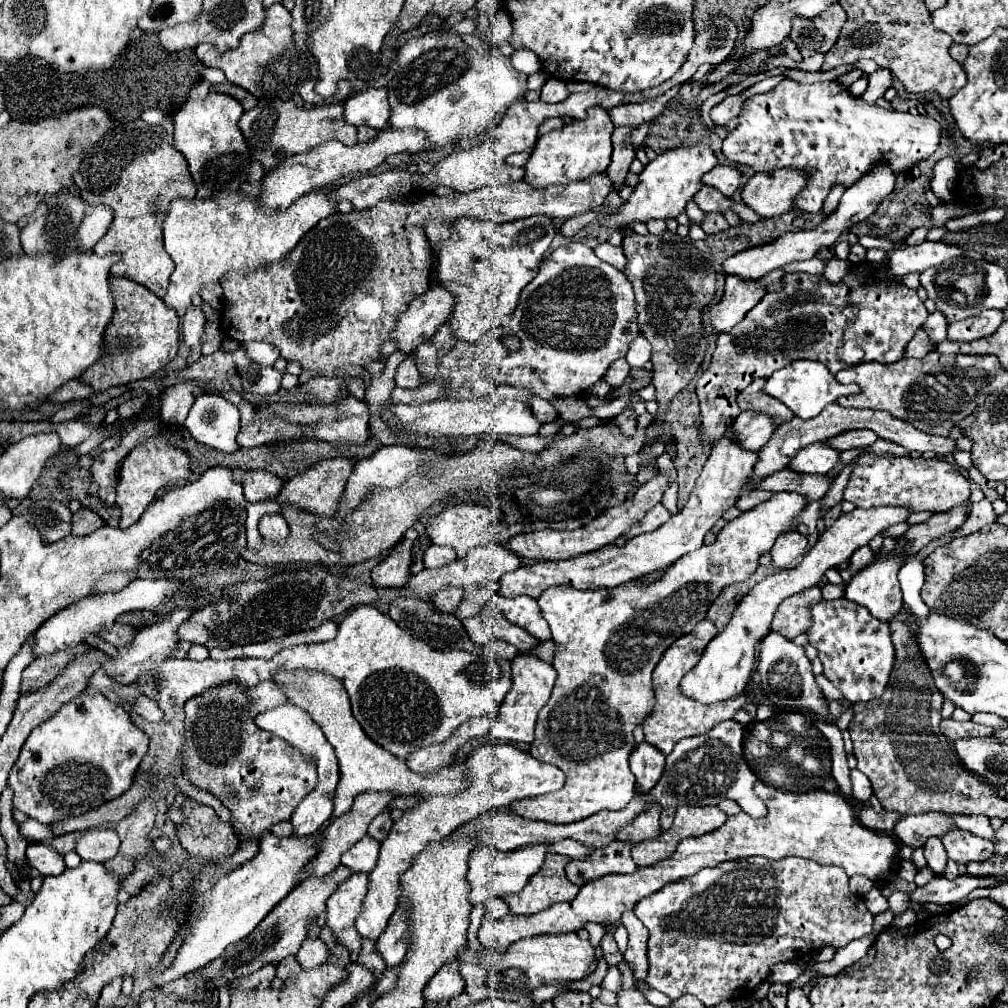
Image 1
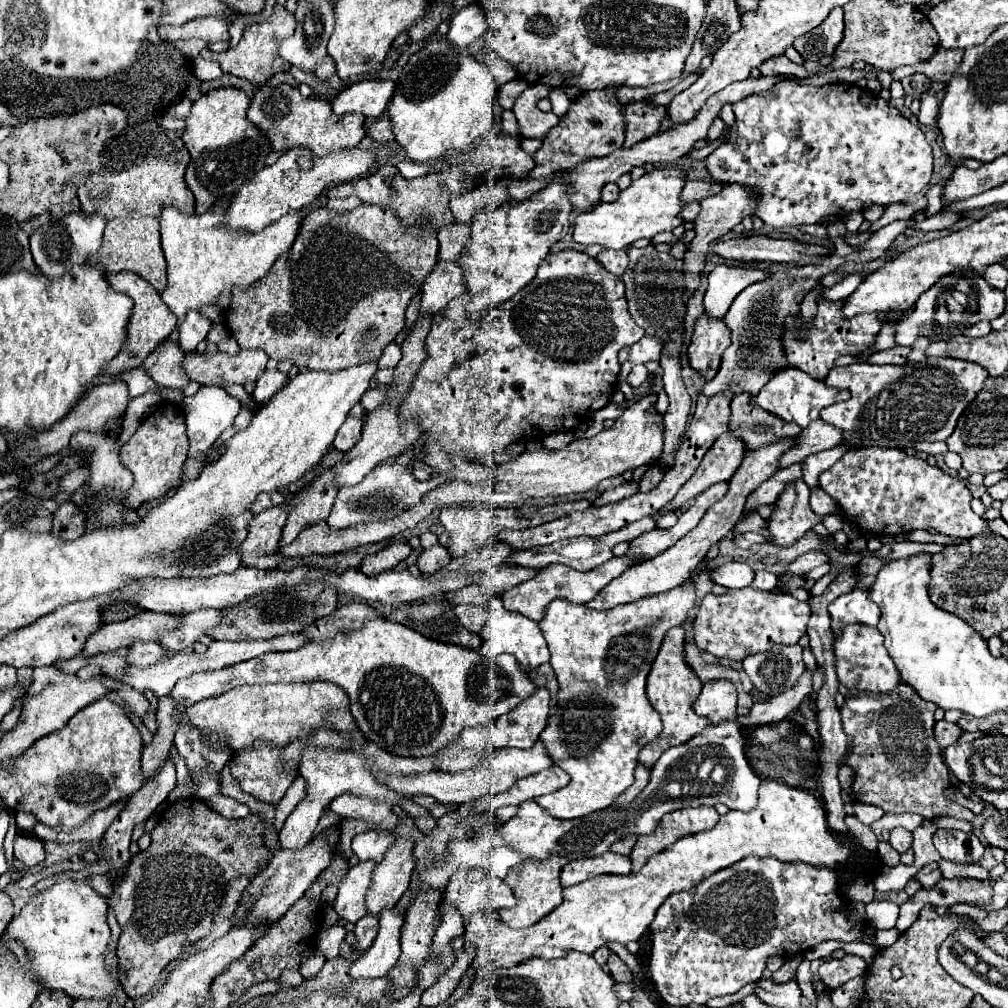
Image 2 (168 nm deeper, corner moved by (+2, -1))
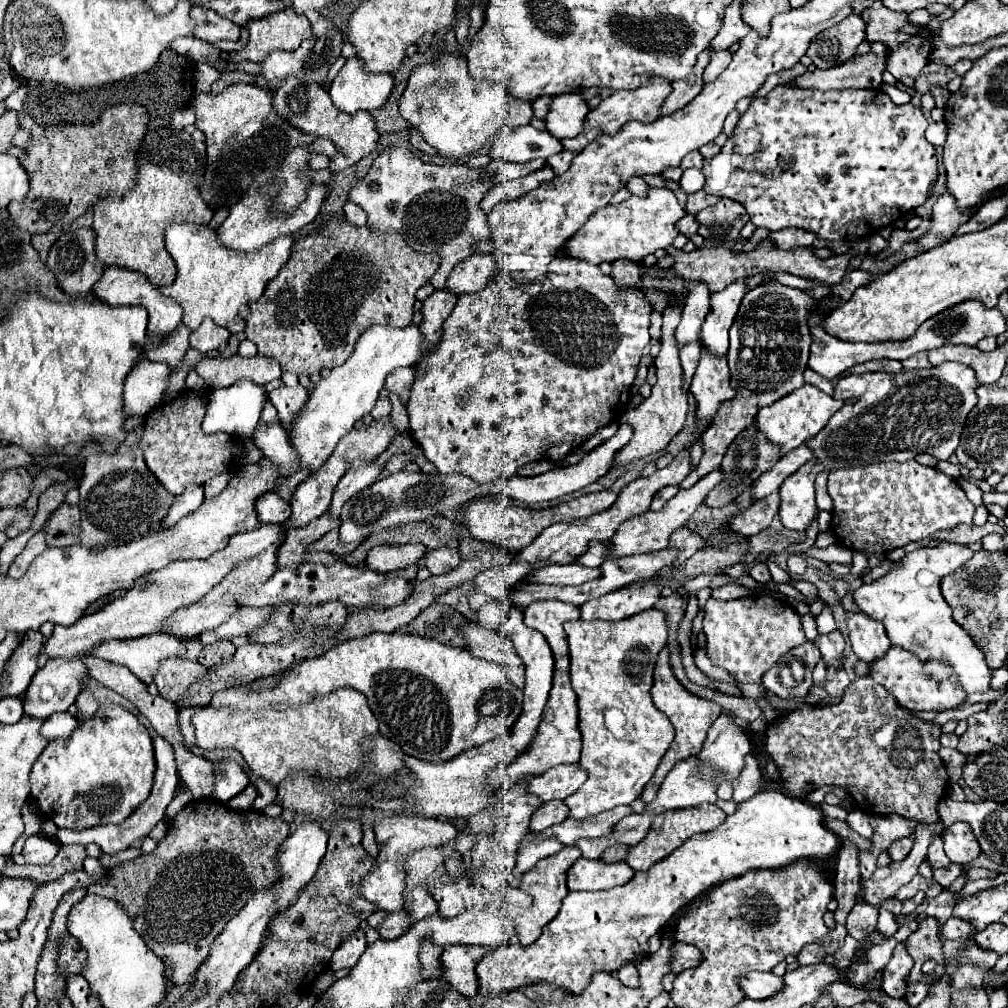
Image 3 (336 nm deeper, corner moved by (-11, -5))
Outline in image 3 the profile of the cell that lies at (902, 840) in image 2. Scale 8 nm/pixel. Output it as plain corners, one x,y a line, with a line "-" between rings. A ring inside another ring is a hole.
901,838
893,846
889,846
889,854
893,860
905,860
907,854
911,852
911,846
913,846
913,842
909,838

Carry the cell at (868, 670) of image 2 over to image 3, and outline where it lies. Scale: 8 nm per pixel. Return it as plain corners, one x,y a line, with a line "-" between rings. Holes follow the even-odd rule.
891,646
889,652
881,656
881,660
869,664
867,676
877,684
885,686
887,692
891,692
897,698
897,702
909,710
947,710
961,706
961,702
965,700
965,692
957,682
955,672
947,664
939,660
919,662
911,652
897,646

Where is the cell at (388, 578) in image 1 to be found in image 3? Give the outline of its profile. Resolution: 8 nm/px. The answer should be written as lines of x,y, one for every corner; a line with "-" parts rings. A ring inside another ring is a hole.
405,544
405,546
375,546
367,554
367,568
387,574
387,572
397,572
403,570
411,564
415,564
427,548
423,544

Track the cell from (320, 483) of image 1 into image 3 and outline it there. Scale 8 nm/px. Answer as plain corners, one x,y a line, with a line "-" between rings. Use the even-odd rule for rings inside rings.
329,512
321,514
317,520
309,522
305,528
295,528
295,530
289,530
285,542
279,546
279,568
283,566
291,566
291,564
301,564
303,562
303,556
305,556
305,550
311,542
319,540
323,534
327,534
329,530
335,530
339,528
341,520
339,518
329,518

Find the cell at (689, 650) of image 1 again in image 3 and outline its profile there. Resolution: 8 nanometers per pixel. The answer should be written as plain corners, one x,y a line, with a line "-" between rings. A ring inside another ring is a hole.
667,646
661,650
661,656
659,656
659,660
657,660
655,676
653,676
653,678
655,678
655,684
653,684
653,688
651,688
653,702
655,702
655,706
657,706
665,716
669,716
669,720
673,722
673,726
675,726
675,740
671,742
667,754
665,754
663,760
659,762
659,766
657,766
657,770
655,770
653,778
651,778
649,784
645,786
645,790
643,790
643,794
641,794
641,800
643,800
643,802
651,802
651,800
657,796
657,790
659,790
663,778
667,776
667,772
669,772
679,760
685,760
685,758
695,756
697,752
701,752
711,722
713,722
713,720
721,714
721,710
723,710
717,702
699,698
697,694
691,694
685,686
681,686
681,682
675,678
673,668
671,668
671,664
669,664
669,648
667,648

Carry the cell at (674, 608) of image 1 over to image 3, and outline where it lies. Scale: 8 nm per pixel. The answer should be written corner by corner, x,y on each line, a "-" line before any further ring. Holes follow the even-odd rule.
651,608
651,610
645,610
637,616
629,616
629,620
619,620
617,624
613,622
603,622
603,620
593,620
593,622
587,622
587,620
575,620
575,622
565,622
563,624
565,632
567,632
567,642
569,642
569,656
571,656
571,684
573,684
573,690
577,694
577,700
579,700
579,732
581,732
581,762
579,766
587,772
589,780
573,794
565,800
565,804
569,806
569,816
575,818
575,820
585,820
589,816
597,816
605,810
613,810
615,806
621,806
621,804
631,804
633,800
641,798
641,792
645,788
645,784
649,782
649,778
653,776
657,764
661,762
663,754
667,752
669,744
673,742
675,738
675,730
673,730
673,724
671,720
655,708
653,704
653,698
651,698
651,688
653,688
653,672
655,672
655,662
657,662
657,656
661,652
661,648
667,644
667,638
669,638
669,622
667,622
667,614
663,610
657,610
657,608

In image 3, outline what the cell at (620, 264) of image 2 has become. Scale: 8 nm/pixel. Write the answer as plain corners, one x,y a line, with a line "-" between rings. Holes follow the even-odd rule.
615,260
611,276
621,286
635,286
641,278
641,266
639,262
631,262
631,260

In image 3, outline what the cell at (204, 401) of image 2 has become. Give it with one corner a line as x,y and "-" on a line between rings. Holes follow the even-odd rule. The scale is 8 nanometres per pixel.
239,380
237,384
233,384
229,388
211,390
207,394
207,412
205,412
205,420
203,420
201,428
205,434
225,432
231,436
247,436
249,438
259,422
259,414
263,410
265,400
267,400
267,394
265,394
263,386
253,384
249,380

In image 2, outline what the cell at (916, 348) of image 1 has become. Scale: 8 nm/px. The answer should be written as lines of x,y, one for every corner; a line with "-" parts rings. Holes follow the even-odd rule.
890,348
886,352
876,352
868,358
870,364
904,364
910,348

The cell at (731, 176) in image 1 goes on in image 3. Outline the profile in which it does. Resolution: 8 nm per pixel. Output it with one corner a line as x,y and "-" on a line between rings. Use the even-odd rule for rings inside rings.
699,190
699,192
693,192
693,194
687,196
685,210
687,210
687,214
697,214
697,212
701,212
703,208
709,208
709,206
717,204
717,200
719,200
719,196
711,196
711,194

